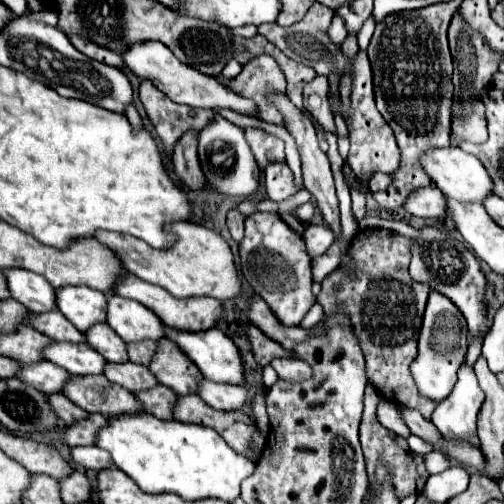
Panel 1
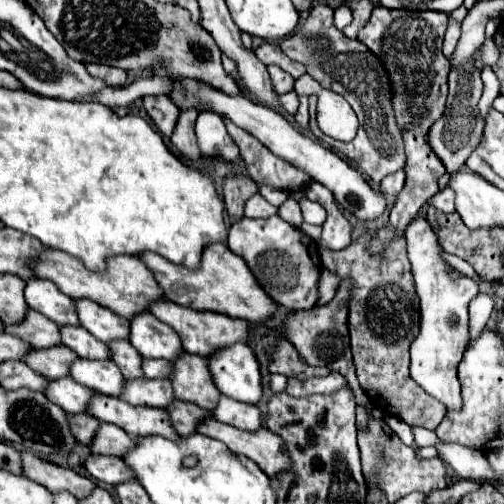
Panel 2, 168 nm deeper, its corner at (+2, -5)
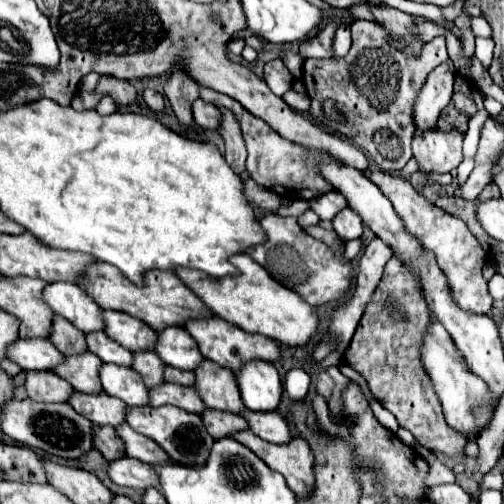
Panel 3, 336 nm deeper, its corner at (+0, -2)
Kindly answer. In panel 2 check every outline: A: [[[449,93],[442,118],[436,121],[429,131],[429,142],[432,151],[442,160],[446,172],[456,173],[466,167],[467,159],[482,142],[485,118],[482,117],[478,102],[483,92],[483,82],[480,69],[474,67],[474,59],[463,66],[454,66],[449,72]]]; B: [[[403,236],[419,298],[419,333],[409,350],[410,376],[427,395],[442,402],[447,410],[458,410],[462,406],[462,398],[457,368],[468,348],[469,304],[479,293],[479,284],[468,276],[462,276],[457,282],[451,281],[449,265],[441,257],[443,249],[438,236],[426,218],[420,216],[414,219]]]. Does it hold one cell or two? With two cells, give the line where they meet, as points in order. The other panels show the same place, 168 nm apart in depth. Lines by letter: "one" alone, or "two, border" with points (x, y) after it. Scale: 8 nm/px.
A: one
B: one

